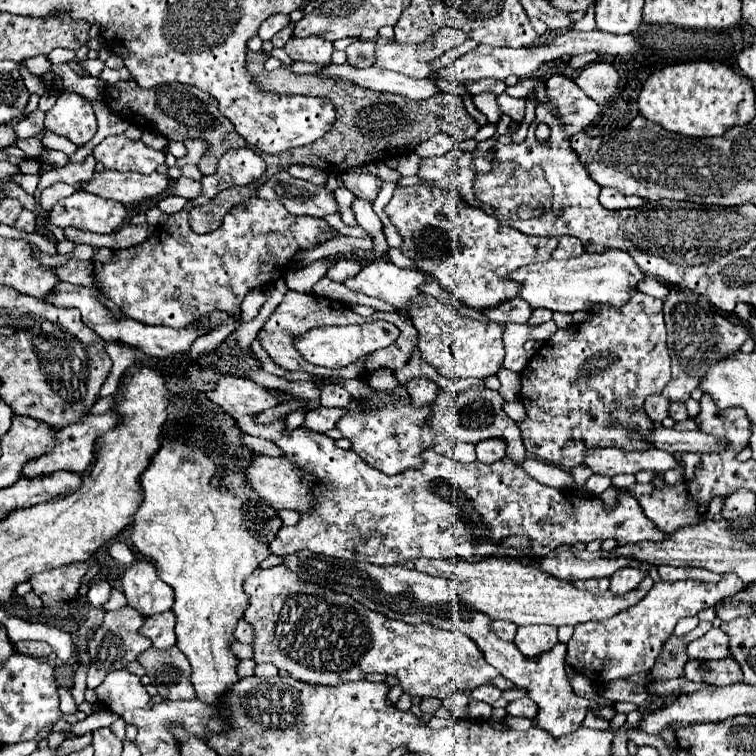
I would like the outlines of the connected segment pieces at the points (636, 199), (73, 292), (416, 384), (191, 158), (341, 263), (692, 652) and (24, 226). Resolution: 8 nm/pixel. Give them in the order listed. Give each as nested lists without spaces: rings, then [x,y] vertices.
[[[602,188],[600,192],[600,202],[608,210],[624,210],[624,208],[640,208],[646,204],[644,198],[640,196],[626,196],[614,188]]]
[[[58,282],[58,286],[46,296],[46,302],[58,306],[58,308],[76,308],[82,314],[82,322],[92,328],[100,338],[104,338],[106,342],[118,342],[130,348],[140,350],[142,354],[150,356],[150,358],[166,358],[172,354],[184,354],[186,350],[190,350],[192,342],[200,336],[198,330],[170,330],[168,326],[148,326],[142,322],[136,322],[132,318],[126,318],[122,314],[112,314],[98,298],[98,292],[94,288],[86,288],[86,286],[76,286],[76,284],[68,284],[68,282]]]
[[[412,378],[404,386],[416,406],[432,404],[438,396],[438,386],[430,378]]]
[[[186,140],[184,144],[186,144],[186,156],[178,158],[178,168],[182,168],[184,164],[198,164],[206,150],[204,140]]]
[[[338,258],[338,260],[330,266],[330,270],[328,270],[326,276],[328,276],[330,280],[334,280],[334,282],[344,282],[346,278],[352,278],[354,274],[358,274],[360,268],[362,268],[362,266],[360,266],[358,260]]]
[[[712,628],[702,638],[688,644],[688,658],[700,658],[700,660],[722,660],[728,658],[728,634],[724,634],[720,628]]]
[[[22,210],[20,216],[18,216],[18,222],[16,222],[16,228],[18,228],[18,230],[24,230],[24,232],[36,230],[36,222],[34,222],[34,216],[32,216],[30,210]]]

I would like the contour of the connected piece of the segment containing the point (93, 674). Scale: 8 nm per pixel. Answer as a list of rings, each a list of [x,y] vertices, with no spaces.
[[[122,608],[116,612],[106,612],[104,620],[94,636],[94,640],[90,642],[90,656],[92,656],[92,666],[88,670],[88,688],[96,688],[104,682],[106,674],[114,672],[114,670],[124,670],[130,662],[136,660],[138,654],[142,654],[144,650],[148,650],[152,646],[152,640],[138,634],[140,626],[144,624],[144,618],[134,610],[134,608]]]

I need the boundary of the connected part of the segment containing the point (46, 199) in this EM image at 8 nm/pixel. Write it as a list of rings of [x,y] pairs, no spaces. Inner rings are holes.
[[[56,182],[56,184],[58,184],[58,186],[50,186],[50,188],[46,188],[41,193],[40,202],[44,211],[51,211],[54,204],[56,204],[60,198],[70,196],[70,194],[74,192],[74,186],[68,186],[68,184],[64,184],[64,182]]]

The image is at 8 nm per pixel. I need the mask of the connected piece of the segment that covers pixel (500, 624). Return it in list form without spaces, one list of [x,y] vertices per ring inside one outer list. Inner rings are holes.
[[[496,620],[492,626],[494,626],[494,632],[496,632],[502,640],[508,640],[508,642],[514,640],[514,636],[516,636],[516,628],[518,628],[518,626],[514,626],[514,622]]]

